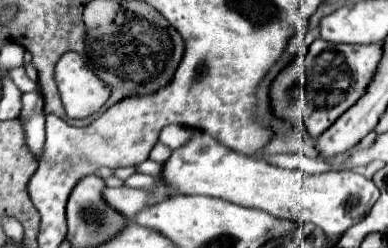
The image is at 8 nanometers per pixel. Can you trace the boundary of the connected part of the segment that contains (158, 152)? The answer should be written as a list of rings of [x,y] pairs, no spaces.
[[[157,143],[157,145],[151,149],[149,159],[151,159],[151,161],[157,161],[157,163],[165,163],[165,161],[169,159],[169,155],[171,155],[171,149],[169,149],[167,145],[163,145],[163,143]]]

